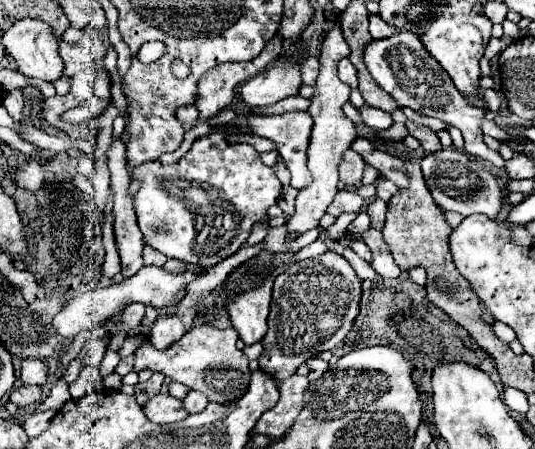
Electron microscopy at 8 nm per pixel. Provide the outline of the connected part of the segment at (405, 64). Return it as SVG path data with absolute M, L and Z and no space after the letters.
M401 31L395 37L381 39L381 41L371 41L363 53L363 61L371 73L371 77L397 101L397 105L411 107L415 111L425 111L429 117L437 117L449 125L455 125L461 129L463 139L465 139L465 151L469 155L487 159L493 167L505 169L505 159L489 149L483 143L483 131L481 131L481 121L483 121L483 109L471 107L463 101L461 93L455 89L453 81L449 75L441 69L441 65L435 65L431 55L423 49L419 35L411 31Z

